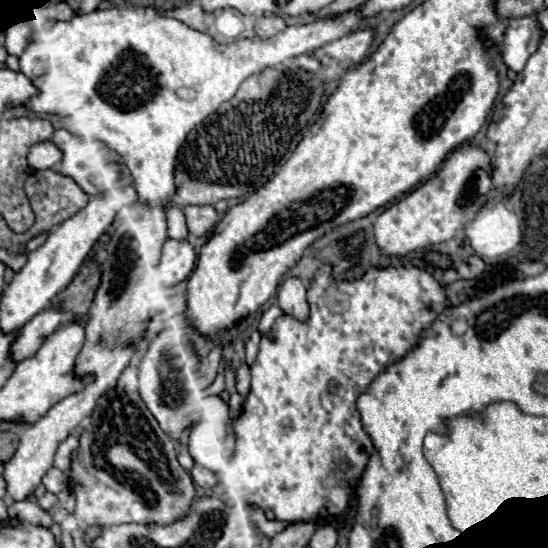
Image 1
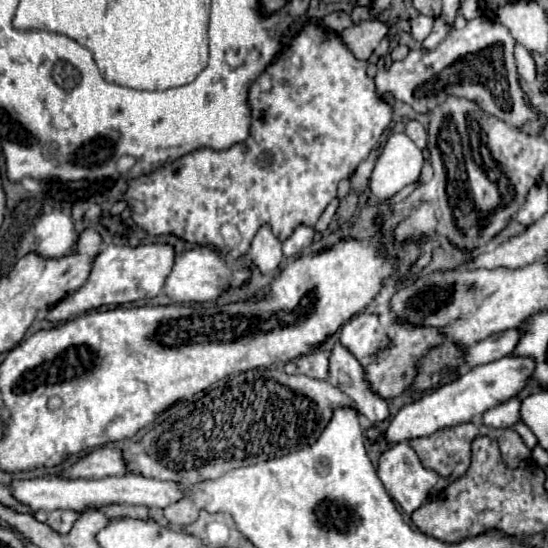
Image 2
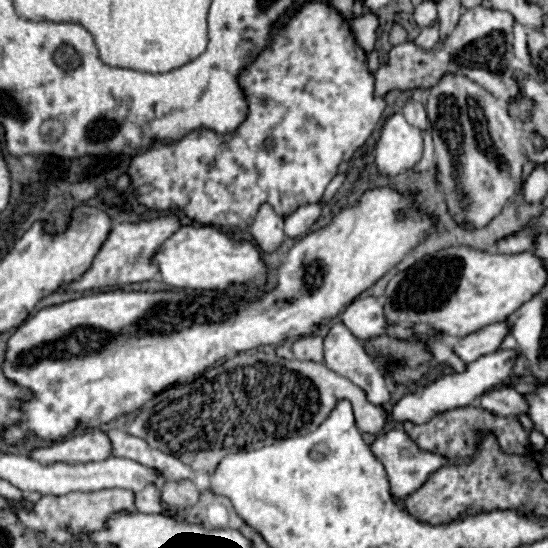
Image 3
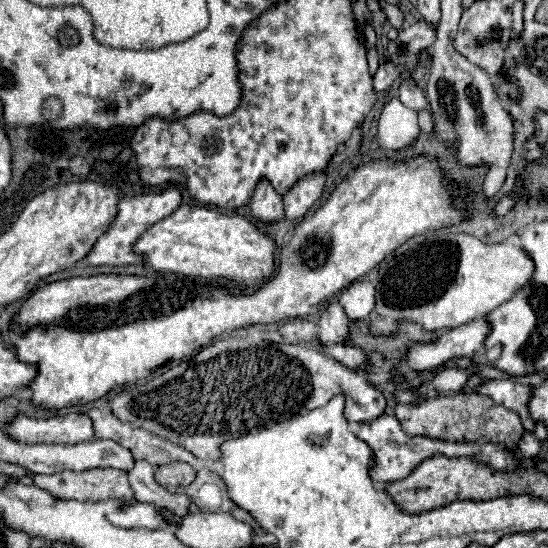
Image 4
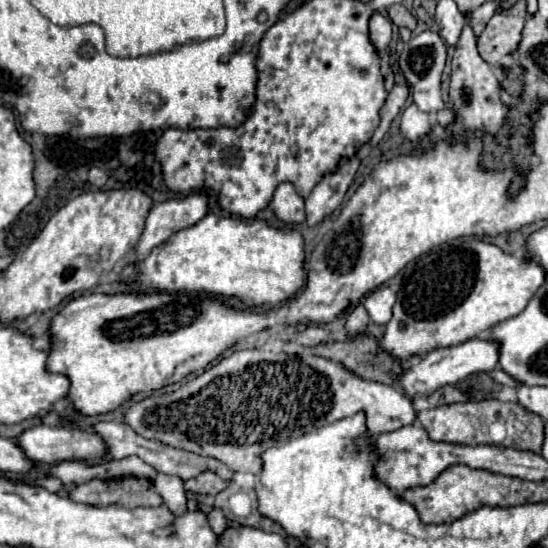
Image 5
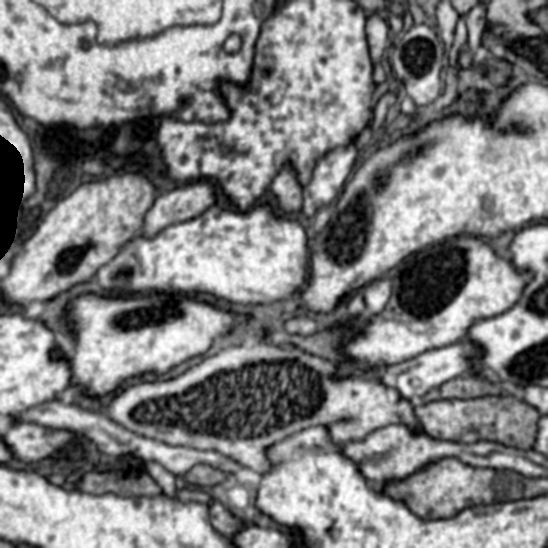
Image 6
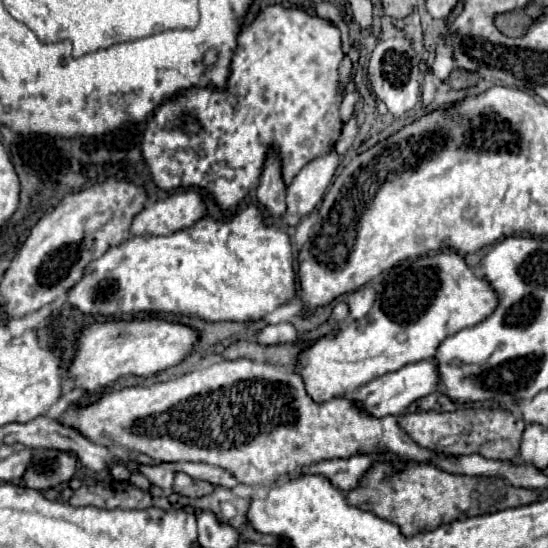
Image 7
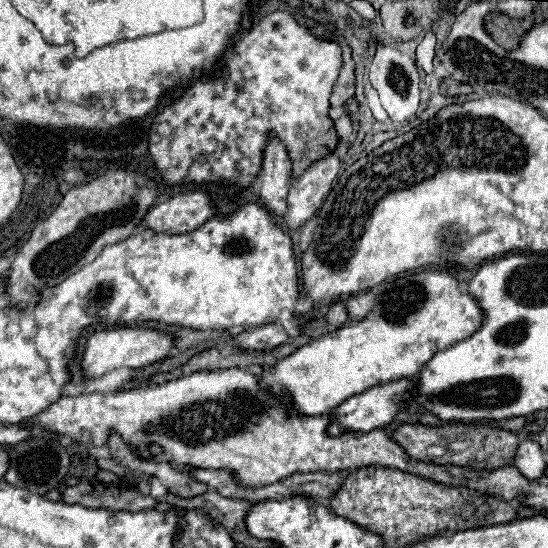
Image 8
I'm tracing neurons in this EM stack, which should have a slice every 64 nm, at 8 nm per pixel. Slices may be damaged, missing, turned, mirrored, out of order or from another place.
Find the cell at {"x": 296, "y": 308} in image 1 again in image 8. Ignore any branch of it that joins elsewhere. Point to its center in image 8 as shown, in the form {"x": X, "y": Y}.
{"x": 275, "y": 175}

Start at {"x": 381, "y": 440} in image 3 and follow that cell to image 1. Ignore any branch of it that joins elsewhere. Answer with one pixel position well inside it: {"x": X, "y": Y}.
{"x": 81, "y": 161}

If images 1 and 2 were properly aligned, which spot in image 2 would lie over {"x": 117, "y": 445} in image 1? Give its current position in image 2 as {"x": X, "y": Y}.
{"x": 485, "y": 201}

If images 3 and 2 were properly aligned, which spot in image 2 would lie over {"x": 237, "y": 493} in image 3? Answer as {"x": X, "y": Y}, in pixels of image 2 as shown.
{"x": 239, "y": 510}

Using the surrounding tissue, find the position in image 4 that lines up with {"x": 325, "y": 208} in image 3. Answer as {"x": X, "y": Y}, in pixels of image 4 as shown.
{"x": 324, "y": 193}

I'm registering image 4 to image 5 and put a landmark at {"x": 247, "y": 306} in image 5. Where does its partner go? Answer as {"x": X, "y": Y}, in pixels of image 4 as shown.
{"x": 223, "y": 295}

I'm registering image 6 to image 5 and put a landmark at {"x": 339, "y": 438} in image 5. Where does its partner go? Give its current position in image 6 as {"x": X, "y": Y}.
{"x": 335, "y": 432}

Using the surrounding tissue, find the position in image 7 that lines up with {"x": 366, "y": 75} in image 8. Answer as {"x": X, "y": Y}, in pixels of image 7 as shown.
{"x": 360, "y": 66}

